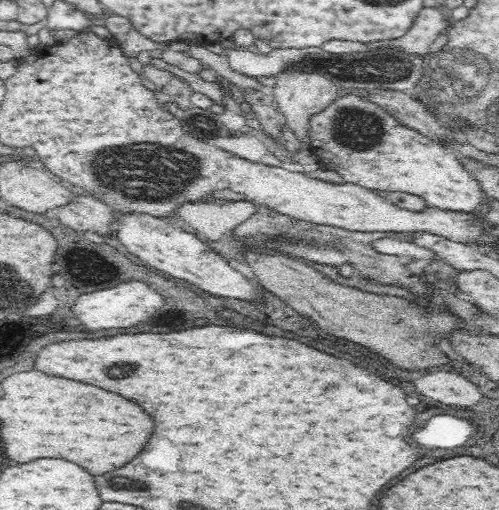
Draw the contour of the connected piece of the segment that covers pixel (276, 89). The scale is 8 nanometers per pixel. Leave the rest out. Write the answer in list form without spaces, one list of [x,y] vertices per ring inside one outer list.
[[[324,71],[315,72],[280,72],[276,75],[276,85],[269,90],[269,95],[273,96],[277,111],[284,119],[284,126],[296,136],[302,144],[311,144],[312,116],[322,112],[324,108],[330,106],[337,99],[339,83],[335,77],[330,77]]]

